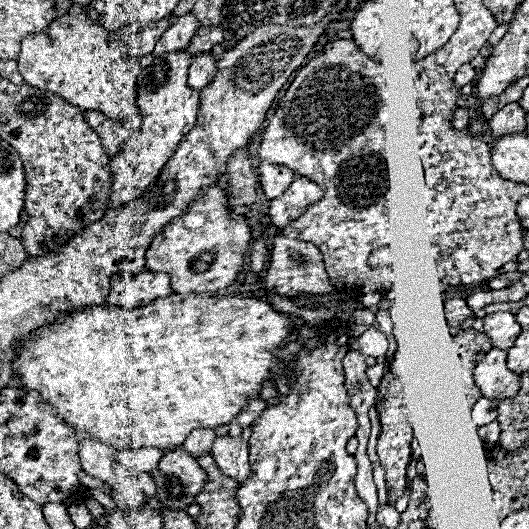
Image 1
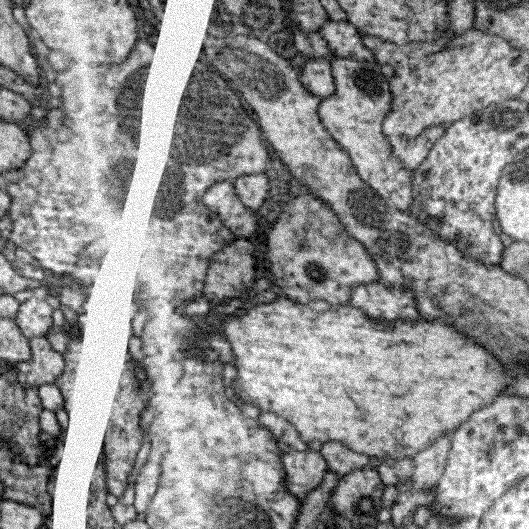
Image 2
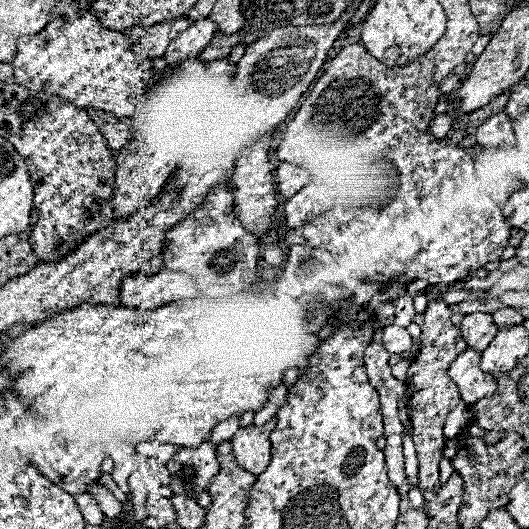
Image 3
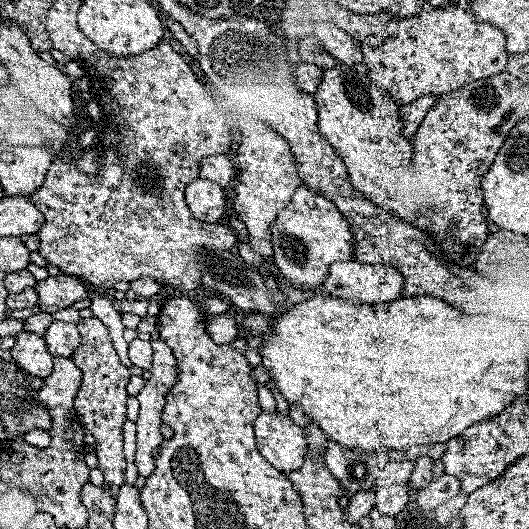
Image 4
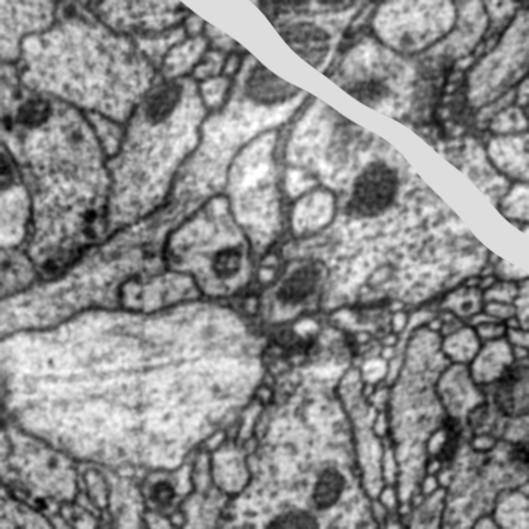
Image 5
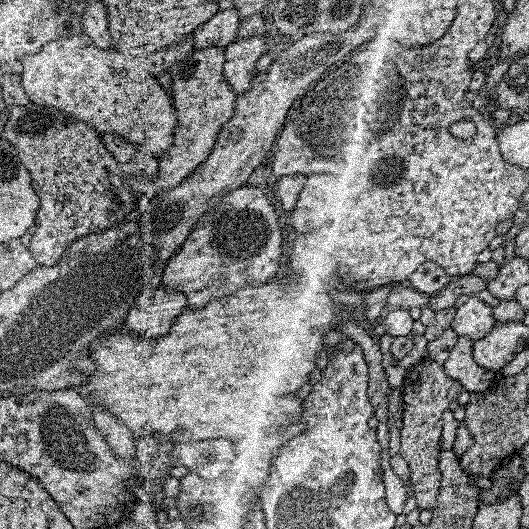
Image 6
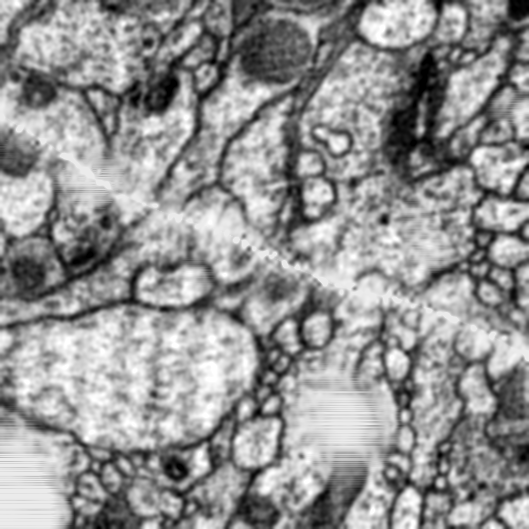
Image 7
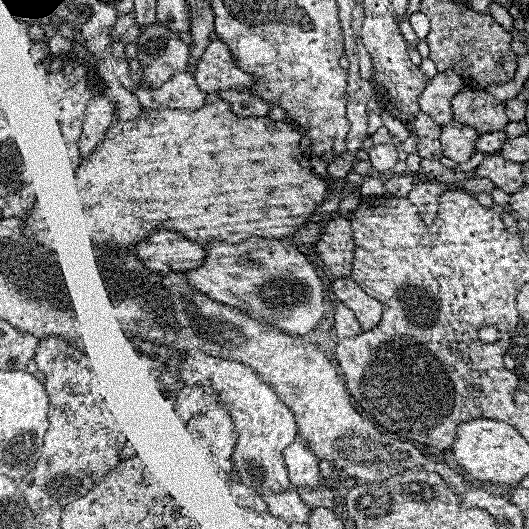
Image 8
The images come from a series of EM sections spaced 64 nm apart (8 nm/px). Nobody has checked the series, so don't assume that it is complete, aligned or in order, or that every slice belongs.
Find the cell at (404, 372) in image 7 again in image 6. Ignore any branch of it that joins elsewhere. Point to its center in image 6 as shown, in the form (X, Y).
(400, 324)

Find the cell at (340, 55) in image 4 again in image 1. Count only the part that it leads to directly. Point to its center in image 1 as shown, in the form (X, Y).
(181, 32)

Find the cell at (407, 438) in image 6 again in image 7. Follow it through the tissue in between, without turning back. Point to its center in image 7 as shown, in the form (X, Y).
(436, 407)

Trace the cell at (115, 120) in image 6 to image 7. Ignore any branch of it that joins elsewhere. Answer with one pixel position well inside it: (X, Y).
(81, 43)

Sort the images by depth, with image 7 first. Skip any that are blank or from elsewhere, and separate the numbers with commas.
7, 4, 5, 3, 1, 2, 8, 6

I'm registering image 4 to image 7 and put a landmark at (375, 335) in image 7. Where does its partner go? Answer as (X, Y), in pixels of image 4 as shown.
(162, 332)

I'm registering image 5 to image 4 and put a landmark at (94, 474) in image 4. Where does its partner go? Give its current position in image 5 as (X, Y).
(427, 483)

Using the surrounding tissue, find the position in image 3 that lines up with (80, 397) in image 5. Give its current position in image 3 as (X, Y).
(84, 388)

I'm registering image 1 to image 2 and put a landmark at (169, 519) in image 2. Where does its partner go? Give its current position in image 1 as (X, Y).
(347, 528)

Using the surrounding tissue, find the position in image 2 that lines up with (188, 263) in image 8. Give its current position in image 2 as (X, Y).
(372, 293)

